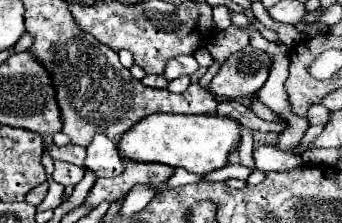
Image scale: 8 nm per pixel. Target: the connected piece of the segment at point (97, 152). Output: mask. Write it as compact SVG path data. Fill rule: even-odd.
M98 133L86 147L84 169L92 171L96 177L120 175L124 171L124 163L118 155L118 141L108 139L104 133Z

